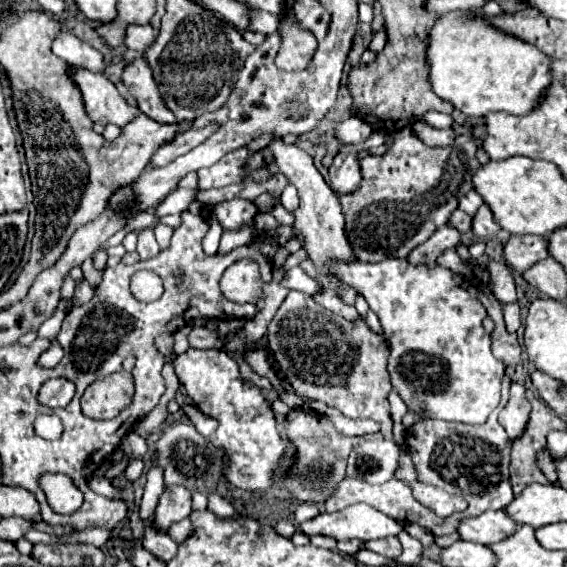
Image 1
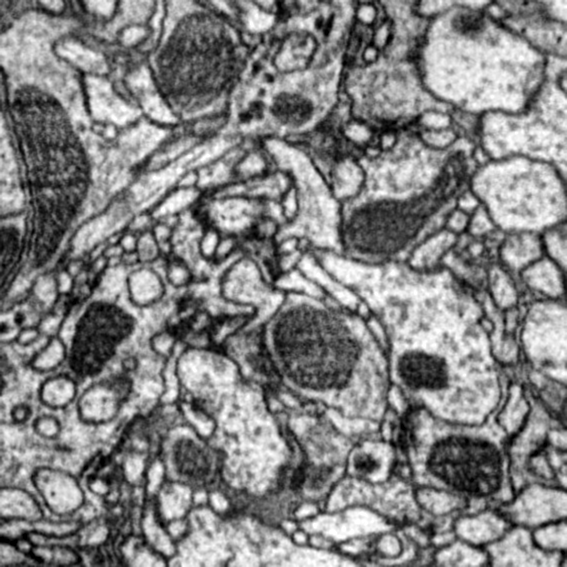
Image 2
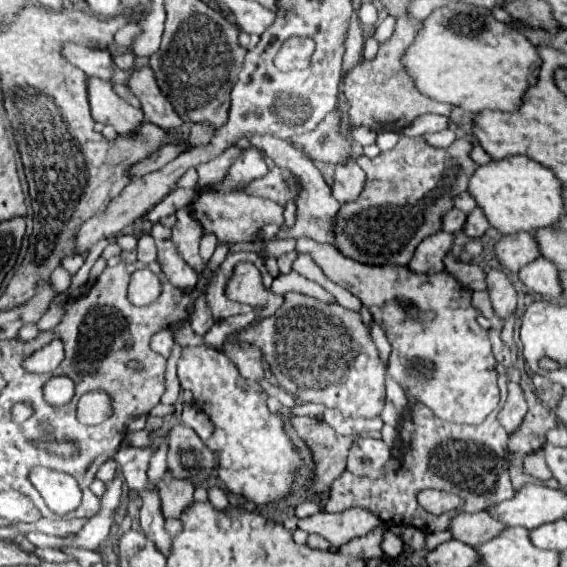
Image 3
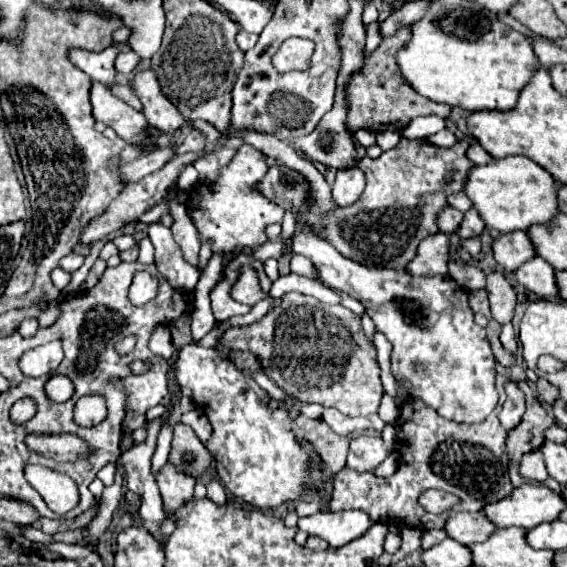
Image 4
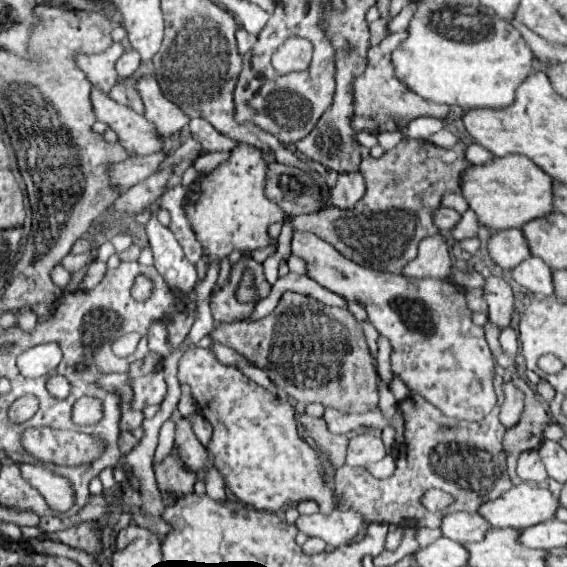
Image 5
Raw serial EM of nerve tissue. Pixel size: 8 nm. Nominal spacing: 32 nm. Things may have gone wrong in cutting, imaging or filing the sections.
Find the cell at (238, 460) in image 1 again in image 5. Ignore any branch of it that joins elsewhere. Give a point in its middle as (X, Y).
(255, 445)

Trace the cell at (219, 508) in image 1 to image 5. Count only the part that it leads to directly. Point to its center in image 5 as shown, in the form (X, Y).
(215, 486)

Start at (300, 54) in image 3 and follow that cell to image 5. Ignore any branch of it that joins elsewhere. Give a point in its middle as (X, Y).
(296, 54)

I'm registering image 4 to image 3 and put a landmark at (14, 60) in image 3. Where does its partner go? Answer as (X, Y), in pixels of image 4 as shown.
(14, 60)

